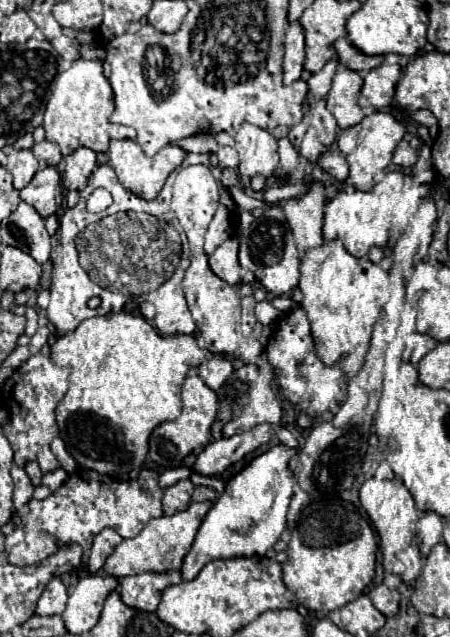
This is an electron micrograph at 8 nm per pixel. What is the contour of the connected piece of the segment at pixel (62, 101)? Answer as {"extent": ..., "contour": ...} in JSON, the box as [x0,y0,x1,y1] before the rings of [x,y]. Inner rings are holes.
{"extent":[44,59,136,155],"contour":[[[76,59],[70,69],[56,77],[52,95],[44,113],[46,139],[60,145],[62,155],[70,155],[80,147],[88,147],[96,153],[106,153],[112,139],[134,139],[136,131],[124,125],[112,125],[110,115],[114,111],[114,95],[108,79],[102,73],[100,61]]]}

